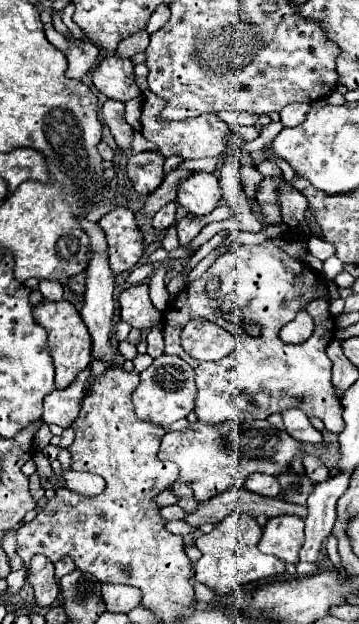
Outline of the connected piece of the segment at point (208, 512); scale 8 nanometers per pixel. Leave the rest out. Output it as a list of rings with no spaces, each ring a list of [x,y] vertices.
[[[228,488],[204,502],[198,502],[198,508],[194,512],[184,512],[184,522],[190,526],[200,526],[204,522],[218,524],[226,514],[230,512],[246,512],[250,516],[266,514],[268,518],[280,516],[280,514],[296,514],[300,518],[306,516],[306,508],[296,504],[286,504],[280,498],[268,498],[254,492],[248,492],[246,488]]]

